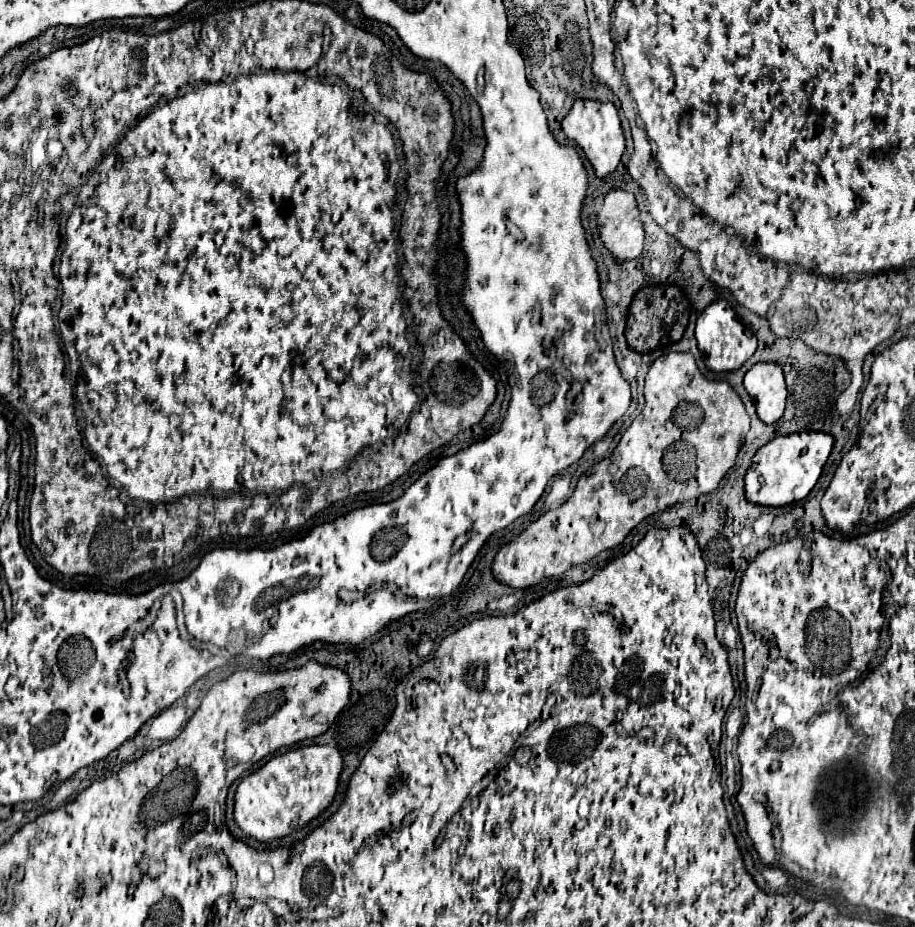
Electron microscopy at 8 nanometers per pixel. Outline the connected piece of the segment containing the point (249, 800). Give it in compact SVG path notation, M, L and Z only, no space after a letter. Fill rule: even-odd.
M312 744L274 756L260 770L240 782L234 796L236 824L260 842L272 842L304 828L332 804L342 768L344 758L336 746Z

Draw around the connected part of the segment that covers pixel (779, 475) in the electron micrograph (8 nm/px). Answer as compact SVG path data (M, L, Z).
M796 432L774 438L752 458L752 466L744 476L746 500L760 506L786 506L806 498L822 474L832 444L834 438L826 432Z

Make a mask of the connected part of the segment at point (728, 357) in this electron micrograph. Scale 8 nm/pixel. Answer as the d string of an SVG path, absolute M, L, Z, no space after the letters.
M726 300L712 302L696 320L696 340L704 356L704 362L714 372L732 372L742 368L742 364L756 352L756 338L746 334L746 328L734 308Z

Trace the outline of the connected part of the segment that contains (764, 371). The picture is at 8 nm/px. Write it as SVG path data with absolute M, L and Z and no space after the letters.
M772 362L754 364L744 376L744 386L762 422L774 424L782 418L788 392L786 392L782 368L778 364Z

